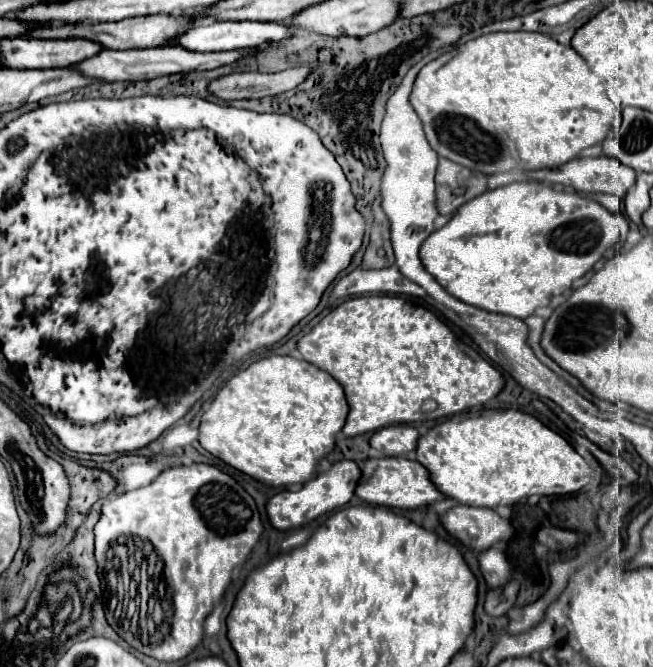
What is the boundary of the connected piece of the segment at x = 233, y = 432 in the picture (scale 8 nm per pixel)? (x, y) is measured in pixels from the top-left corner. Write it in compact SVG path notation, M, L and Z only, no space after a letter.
M272 355L252 363L220 389L212 405L202 415L198 441L214 457L266 485L286 487L306 483L314 477L318 461L336 447L336 435L342 431L348 411L350 407L344 389L330 373L304 359Z

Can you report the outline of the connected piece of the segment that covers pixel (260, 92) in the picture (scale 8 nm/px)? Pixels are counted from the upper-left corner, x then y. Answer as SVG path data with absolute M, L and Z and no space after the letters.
M310 67L284 69L272 75L254 73L254 71L252 73L232 73L232 75L212 81L208 89L210 93L226 101L262 99L262 97L274 97L274 95L296 89L296 85L302 83L308 75L310 75Z

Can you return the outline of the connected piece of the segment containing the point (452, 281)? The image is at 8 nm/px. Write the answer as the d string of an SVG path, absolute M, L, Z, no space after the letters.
M520 181L484 191L462 205L444 227L436 229L422 243L420 259L434 279L460 301L492 313L526 319L538 307L546 307L552 297L568 291L572 281L592 269L618 239L618 215L598 201L578 193L554 191L538 181Z

